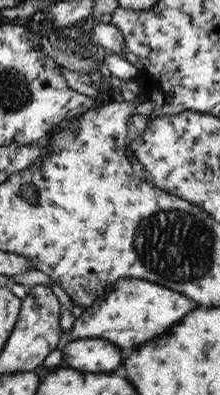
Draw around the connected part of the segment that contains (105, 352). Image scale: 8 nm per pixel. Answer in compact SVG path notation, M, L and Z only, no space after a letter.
M94 338L78 339L65 342L62 346L62 360L74 370L86 372L108 372L120 366L120 350L106 340Z

